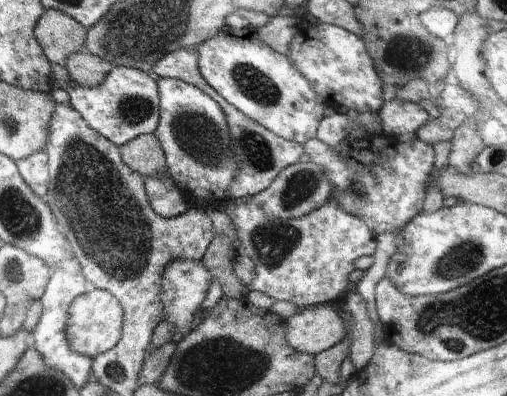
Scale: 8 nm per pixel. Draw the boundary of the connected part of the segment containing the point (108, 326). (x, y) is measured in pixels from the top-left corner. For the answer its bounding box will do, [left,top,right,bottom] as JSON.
[68,289,122,358]

